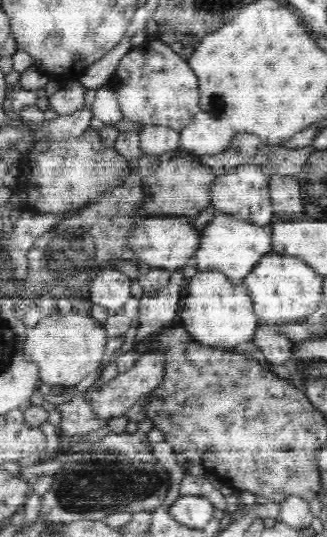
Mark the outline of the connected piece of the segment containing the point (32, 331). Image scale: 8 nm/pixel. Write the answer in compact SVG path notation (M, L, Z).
M73 312L65 316L61 316L58 313L42 317L35 327L28 329L25 338L25 355L29 361L39 366L40 383L50 386L61 385L64 388L76 386L89 373L97 371L99 365L101 365L101 359L103 359L106 342L108 341L105 327L95 320L95 318Z

